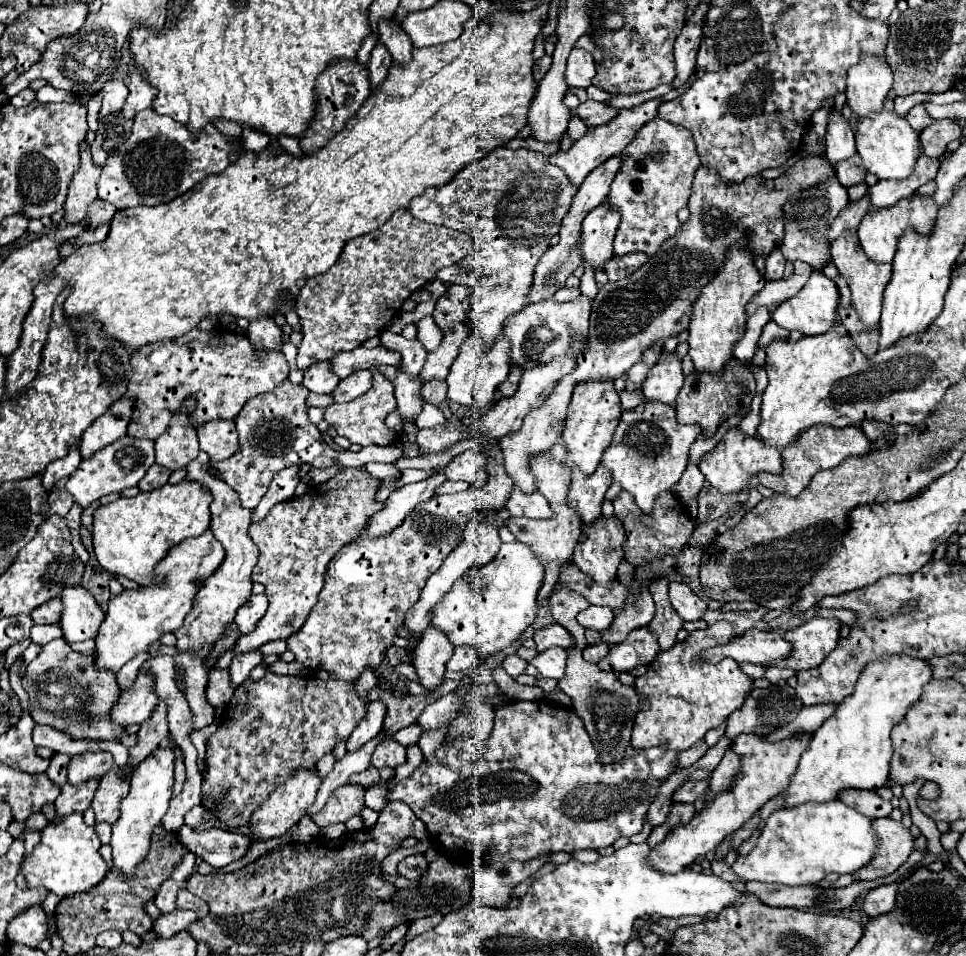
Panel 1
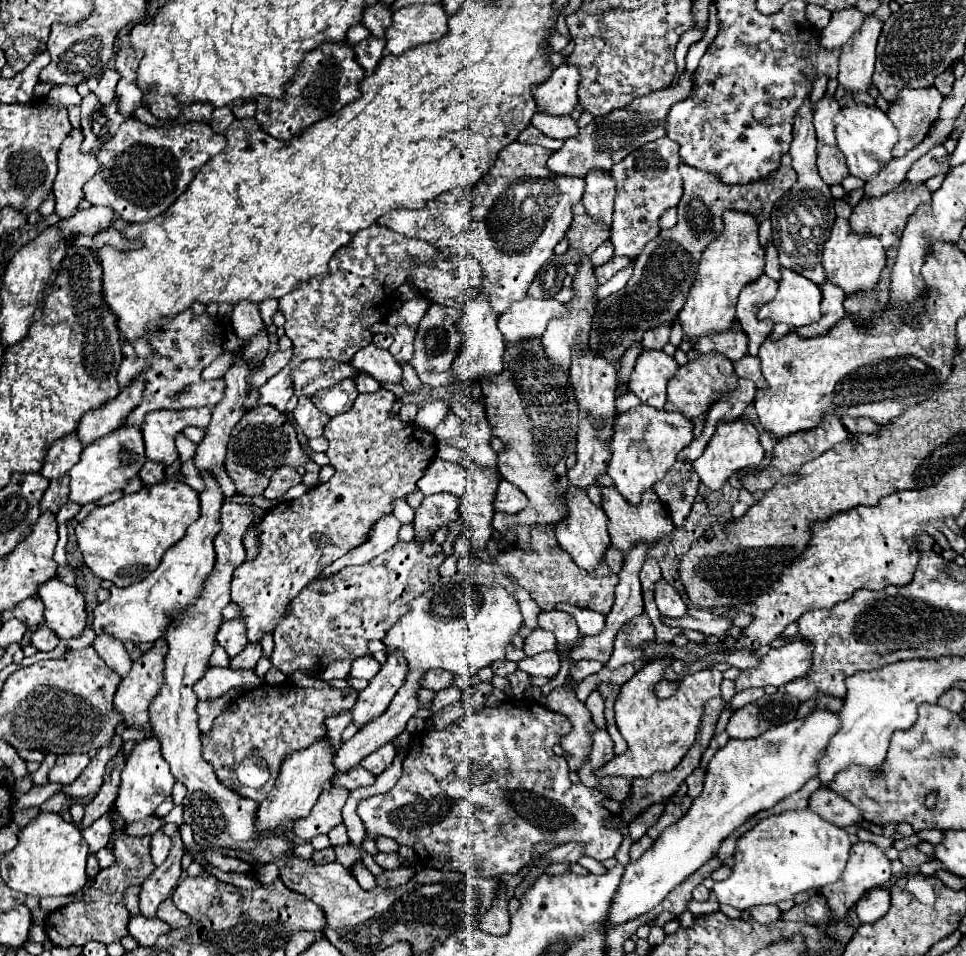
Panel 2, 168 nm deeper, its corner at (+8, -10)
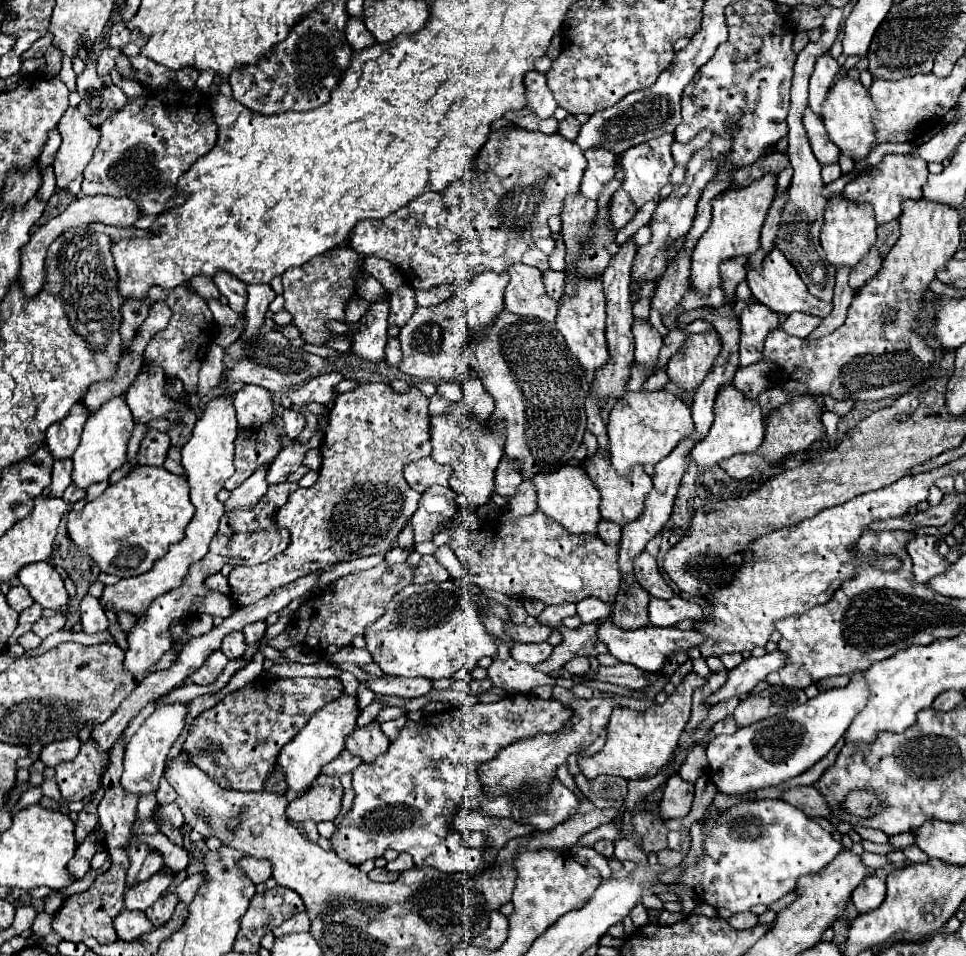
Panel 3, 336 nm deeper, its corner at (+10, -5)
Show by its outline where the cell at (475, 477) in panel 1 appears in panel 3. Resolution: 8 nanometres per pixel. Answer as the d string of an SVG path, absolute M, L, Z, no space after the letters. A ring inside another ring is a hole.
M431 457L419 459L405 467L405 479L417 493L425 493L425 489L429 489L431 485L449 487L451 473L453 473L451 467L441 465L441 463L433 461Z

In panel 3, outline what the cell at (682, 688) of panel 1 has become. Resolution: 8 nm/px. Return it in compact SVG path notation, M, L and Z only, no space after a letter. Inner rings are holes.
M691 671L675 687L675 691L667 697L667 701L663 705L653 705L645 711L617 707L610 715L605 747L599 753L595 753L593 757L585 757L579 761L581 773L587 775L587 779L595 779L597 775L619 775L625 779L643 779L643 777L657 775L661 769L667 767L667 763L673 757L673 751L683 733L683 727L691 715L693 691L697 687L703 687L705 683L707 683L705 677Z

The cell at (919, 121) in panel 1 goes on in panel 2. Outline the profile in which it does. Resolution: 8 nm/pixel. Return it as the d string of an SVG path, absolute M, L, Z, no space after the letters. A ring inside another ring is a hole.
M935 86L901 92L897 100L889 102L887 116L899 130L899 140L893 146L893 158L905 156L915 148L929 132L933 120L939 116L939 106L943 102L941 92Z

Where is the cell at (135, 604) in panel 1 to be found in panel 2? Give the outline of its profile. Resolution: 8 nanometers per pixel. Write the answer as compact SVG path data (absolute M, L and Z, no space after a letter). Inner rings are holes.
M199 470L199 476L205 482L205 490L199 492L201 500L201 518L193 522L187 528L187 534L165 552L161 564L141 582L129 584L125 588L113 586L109 592L111 596L97 604L93 614L93 630L95 634L111 634L113 638L121 642L155 642L169 624L175 622L175 618L187 608L189 602L193 602L199 592L203 590L203 582L207 580L209 572L215 564L215 550L213 550L213 538L221 530L219 524L219 510L223 504L223 492L211 472Z

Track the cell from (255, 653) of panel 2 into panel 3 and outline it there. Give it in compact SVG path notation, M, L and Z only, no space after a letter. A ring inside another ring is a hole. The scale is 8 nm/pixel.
M263 621L263 623L251 623L251 625L247 625L247 627L243 629L243 633L245 633L245 643L247 643L247 645L253 645L253 643L261 641L263 635L265 635L265 629L267 629L265 621Z

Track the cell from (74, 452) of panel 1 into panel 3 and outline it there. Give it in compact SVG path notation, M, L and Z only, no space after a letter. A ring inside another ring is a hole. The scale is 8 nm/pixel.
M79 403L79 407L71 409L71 415L67 415L67 419L63 419L63 423L55 423L47 429L47 439L45 445L51 451L51 457L55 461L63 461L69 459L75 449L79 447L81 441L81 431L85 425L87 417L83 411L83 405Z

